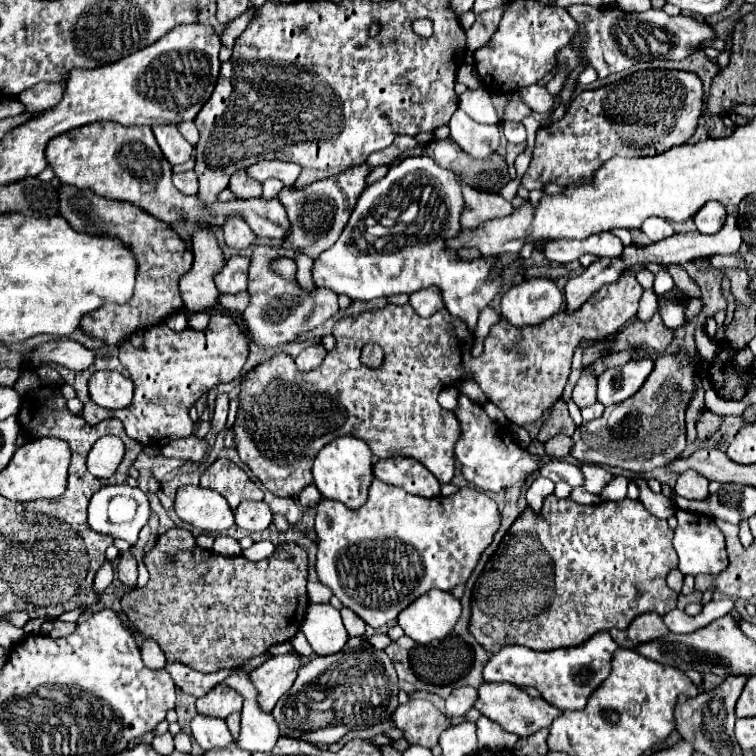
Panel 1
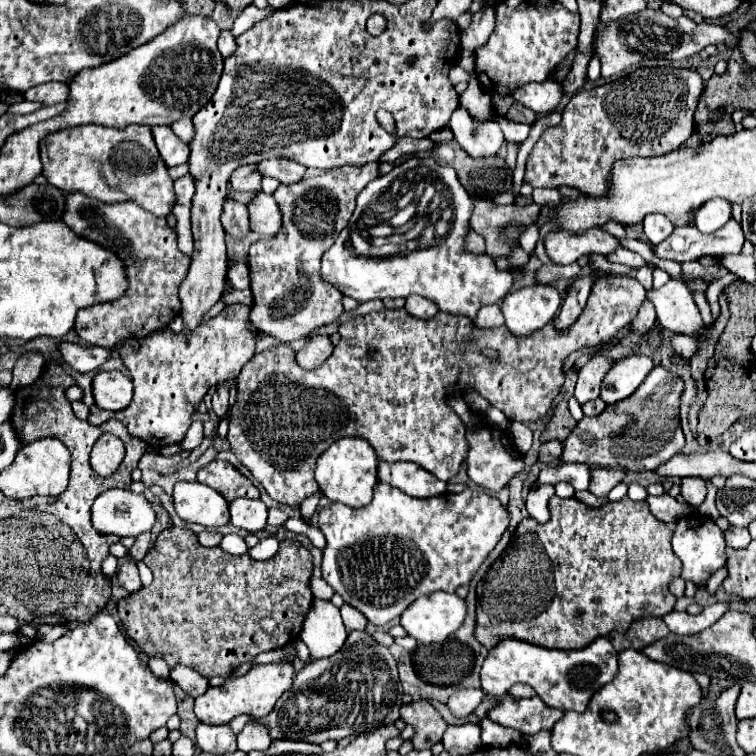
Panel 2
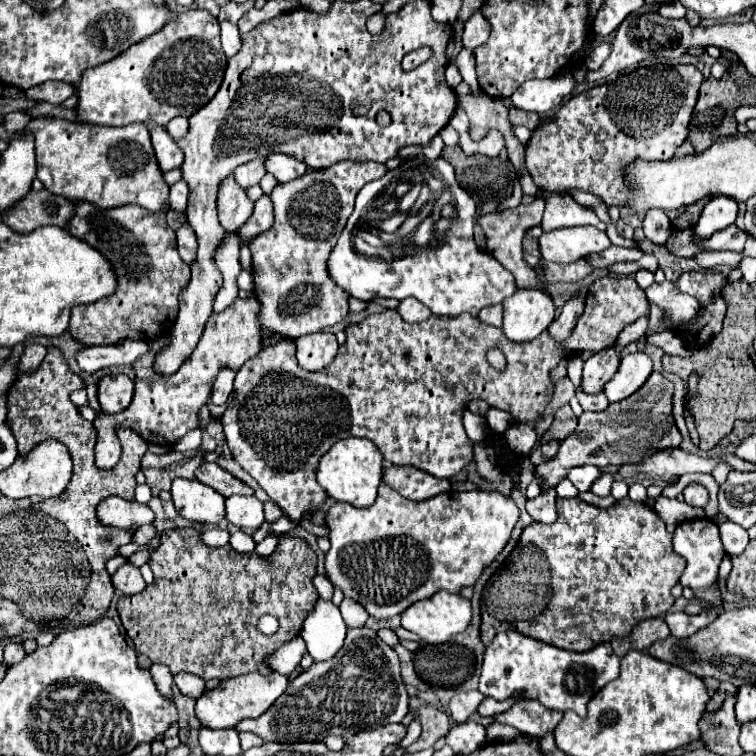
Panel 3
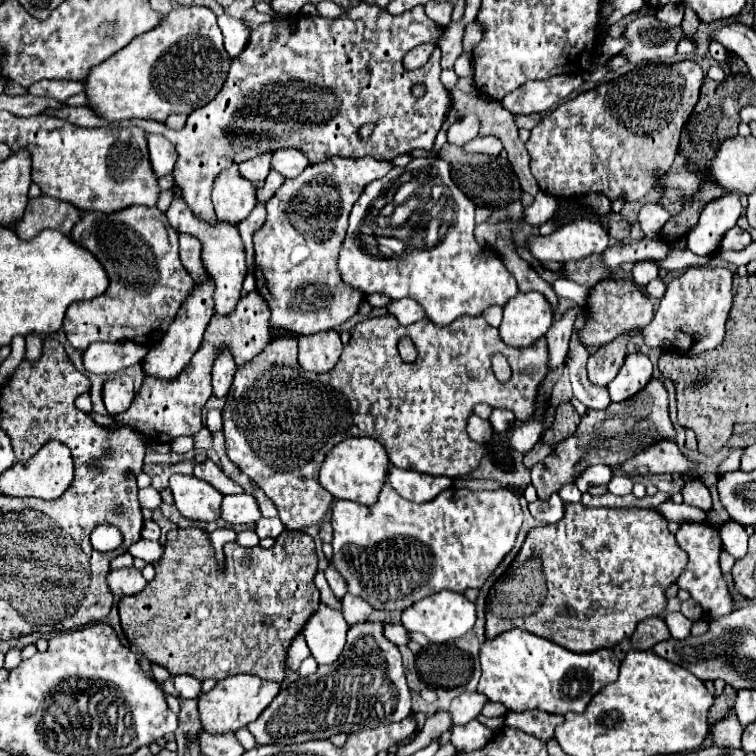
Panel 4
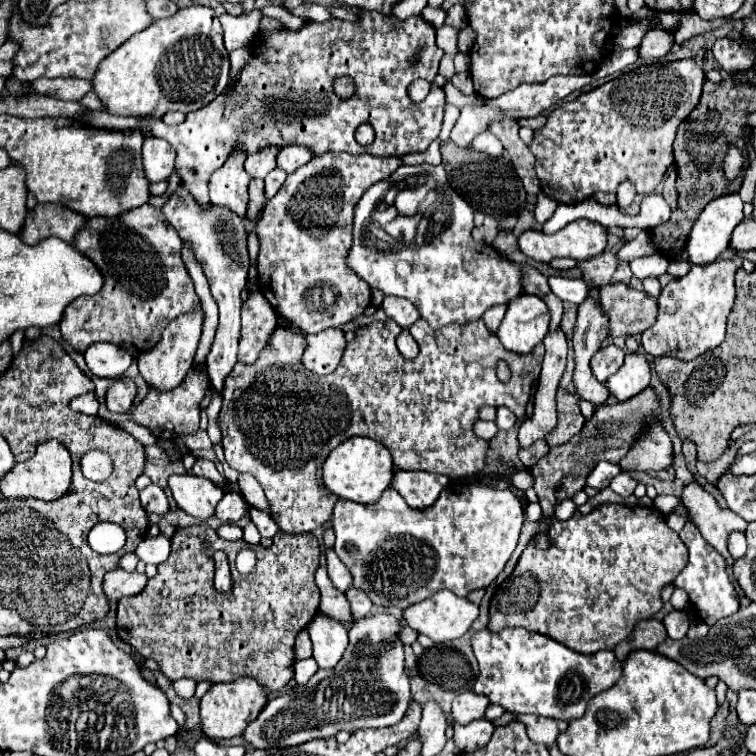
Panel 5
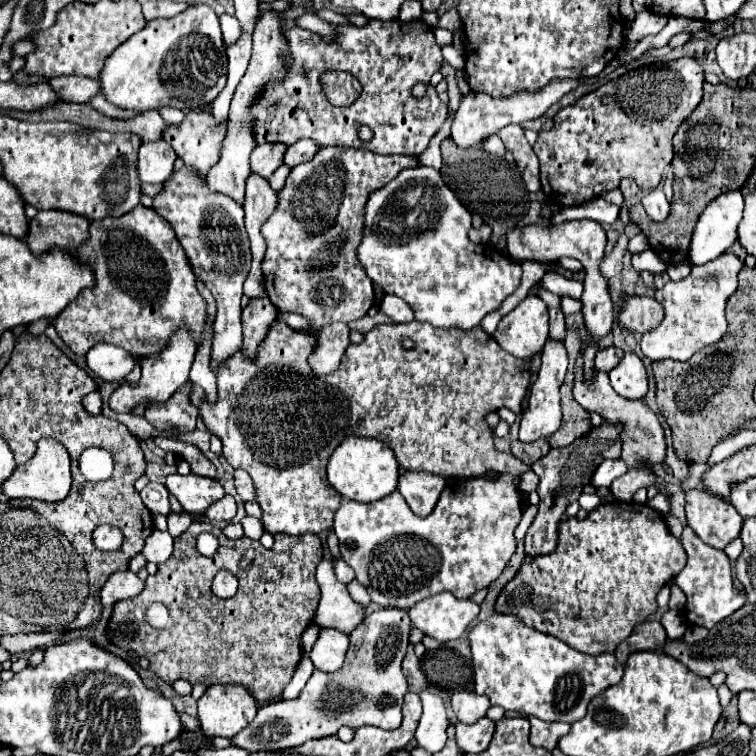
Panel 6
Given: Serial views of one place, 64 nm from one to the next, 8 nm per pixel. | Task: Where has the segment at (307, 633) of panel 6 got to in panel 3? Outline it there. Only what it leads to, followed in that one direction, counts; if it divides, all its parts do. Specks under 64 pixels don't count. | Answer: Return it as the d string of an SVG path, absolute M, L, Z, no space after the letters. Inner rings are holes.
M296 636L294 640L290 640L282 648L278 648L272 656L268 656L268 664L270 664L270 668L276 668L276 672L292 674L296 670L296 666L300 664L304 650L306 650L304 640L300 636Z

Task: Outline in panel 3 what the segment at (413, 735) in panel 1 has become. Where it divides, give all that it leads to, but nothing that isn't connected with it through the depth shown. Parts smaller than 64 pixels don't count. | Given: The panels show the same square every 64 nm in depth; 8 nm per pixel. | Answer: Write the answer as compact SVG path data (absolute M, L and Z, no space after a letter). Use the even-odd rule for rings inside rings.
M424 704L416 710L410 710L410 714L416 716L416 720L420 722L422 726L422 734L412 745L405 748L406 753L420 752L424 748L432 748L434 742L438 738L444 738L450 730L450 716L440 710L440 708L434 708L430 704Z

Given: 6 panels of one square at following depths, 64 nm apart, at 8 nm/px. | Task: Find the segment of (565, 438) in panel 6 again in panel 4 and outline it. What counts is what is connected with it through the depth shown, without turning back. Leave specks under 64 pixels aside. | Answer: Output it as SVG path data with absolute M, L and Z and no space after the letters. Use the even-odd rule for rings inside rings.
M566 402L566 404L562 404L562 406L556 408L554 424L546 430L546 434L542 436L542 442L556 446L558 442L562 442L570 434L574 434L576 428L578 428L578 424L580 424L580 416L572 408L572 404Z

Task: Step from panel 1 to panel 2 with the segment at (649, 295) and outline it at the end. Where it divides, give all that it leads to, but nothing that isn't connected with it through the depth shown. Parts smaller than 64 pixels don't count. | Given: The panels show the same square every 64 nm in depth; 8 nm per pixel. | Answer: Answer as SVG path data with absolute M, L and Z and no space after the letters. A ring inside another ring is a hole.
M646 298L644 304L640 306L640 312L638 312L636 320L632 322L632 330L636 330L636 332L646 332L646 330L654 324L654 320L656 320L656 308L654 308L654 304Z

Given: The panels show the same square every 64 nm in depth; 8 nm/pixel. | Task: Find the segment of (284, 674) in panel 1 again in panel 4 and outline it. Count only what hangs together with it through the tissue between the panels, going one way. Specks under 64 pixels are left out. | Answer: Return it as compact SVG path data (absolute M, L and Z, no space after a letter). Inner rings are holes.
M240 674L230 676L228 680L220 680L210 692L200 694L198 698L198 712L204 730L210 734L224 734L244 728L248 722L256 720L264 712L264 708L268 708L268 704L280 694L280 688L282 682L260 680L258 676L252 674Z

